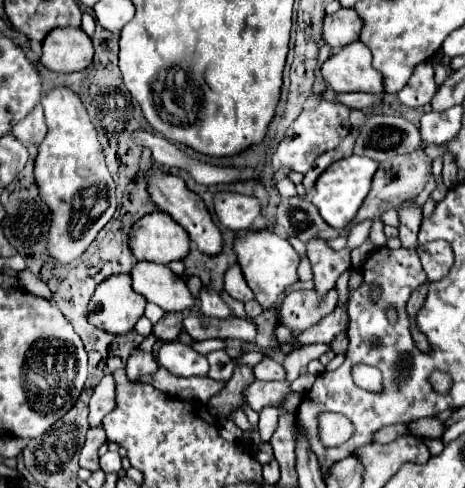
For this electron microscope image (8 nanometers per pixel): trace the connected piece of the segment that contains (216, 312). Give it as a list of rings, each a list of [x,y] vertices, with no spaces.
[[[202,287],[200,289],[200,309],[204,315],[208,317],[230,317],[230,309],[228,305],[220,299],[220,295],[216,291],[212,291],[210,287]]]

